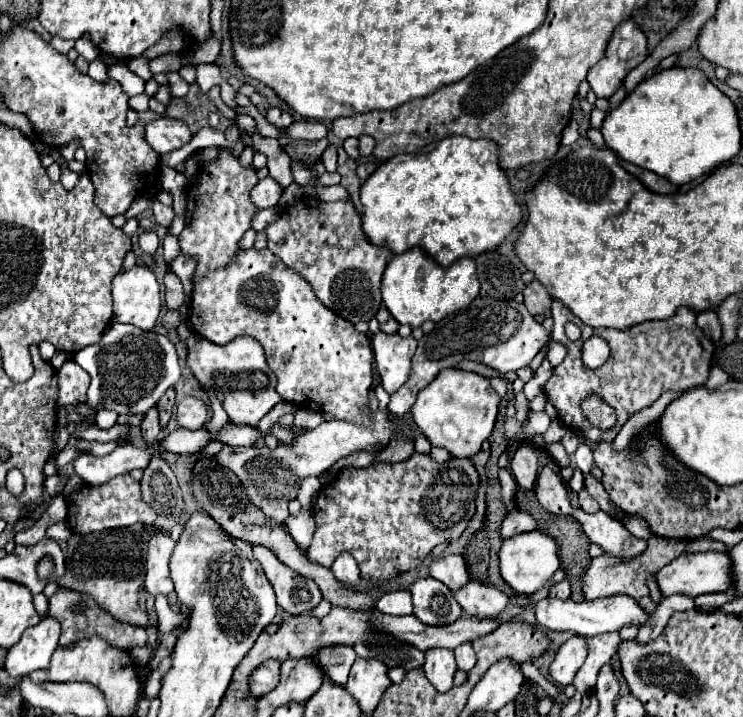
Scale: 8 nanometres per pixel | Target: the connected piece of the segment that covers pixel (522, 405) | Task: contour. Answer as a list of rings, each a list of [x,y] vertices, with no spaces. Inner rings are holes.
[[[518,392],[518,394],[514,396],[514,400],[516,400],[516,418],[518,418],[520,422],[524,422],[524,420],[526,420],[526,414],[528,414],[528,400],[526,400],[524,392]]]

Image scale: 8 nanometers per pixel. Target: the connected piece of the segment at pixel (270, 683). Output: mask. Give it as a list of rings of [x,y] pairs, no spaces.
[[[266,660],[266,664],[260,664],[250,676],[250,692],[254,696],[264,696],[276,688],[278,678],[280,678],[280,662]]]

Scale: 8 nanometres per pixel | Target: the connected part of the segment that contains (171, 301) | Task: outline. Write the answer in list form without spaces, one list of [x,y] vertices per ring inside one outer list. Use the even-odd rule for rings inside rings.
[[[166,272],[166,276],[164,276],[164,286],[166,286],[166,304],[168,304],[168,308],[178,310],[180,304],[184,302],[182,282],[178,282],[172,272]]]

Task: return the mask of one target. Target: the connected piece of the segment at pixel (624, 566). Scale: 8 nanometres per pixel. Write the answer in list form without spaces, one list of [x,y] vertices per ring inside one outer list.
[[[652,536],[648,540],[648,548],[632,558],[630,562],[622,562],[614,556],[602,554],[598,558],[592,558],[592,564],[588,566],[584,578],[582,578],[582,590],[586,600],[596,600],[596,598],[604,598],[604,596],[616,596],[616,594],[628,594],[636,600],[640,600],[642,596],[648,596],[648,578],[654,576],[654,572],[658,572],[662,566],[666,566],[670,560],[674,560],[676,556],[680,556],[686,550],[686,540],[666,540],[664,536]]]

